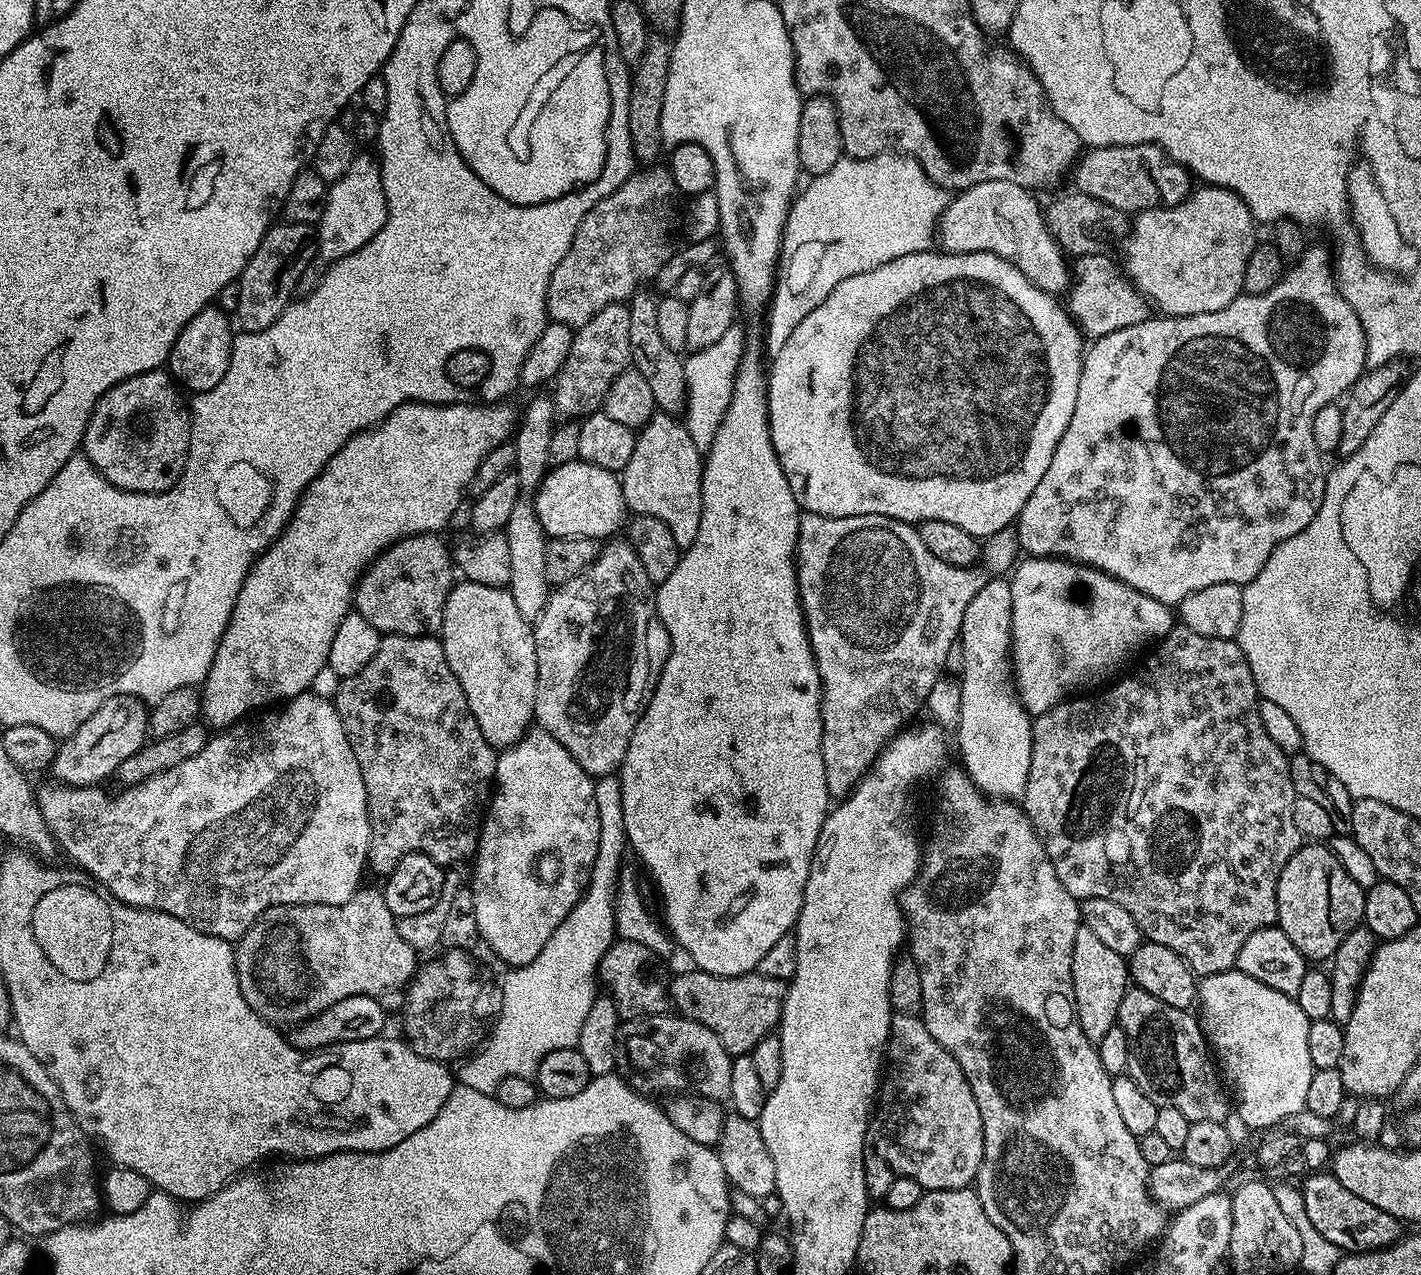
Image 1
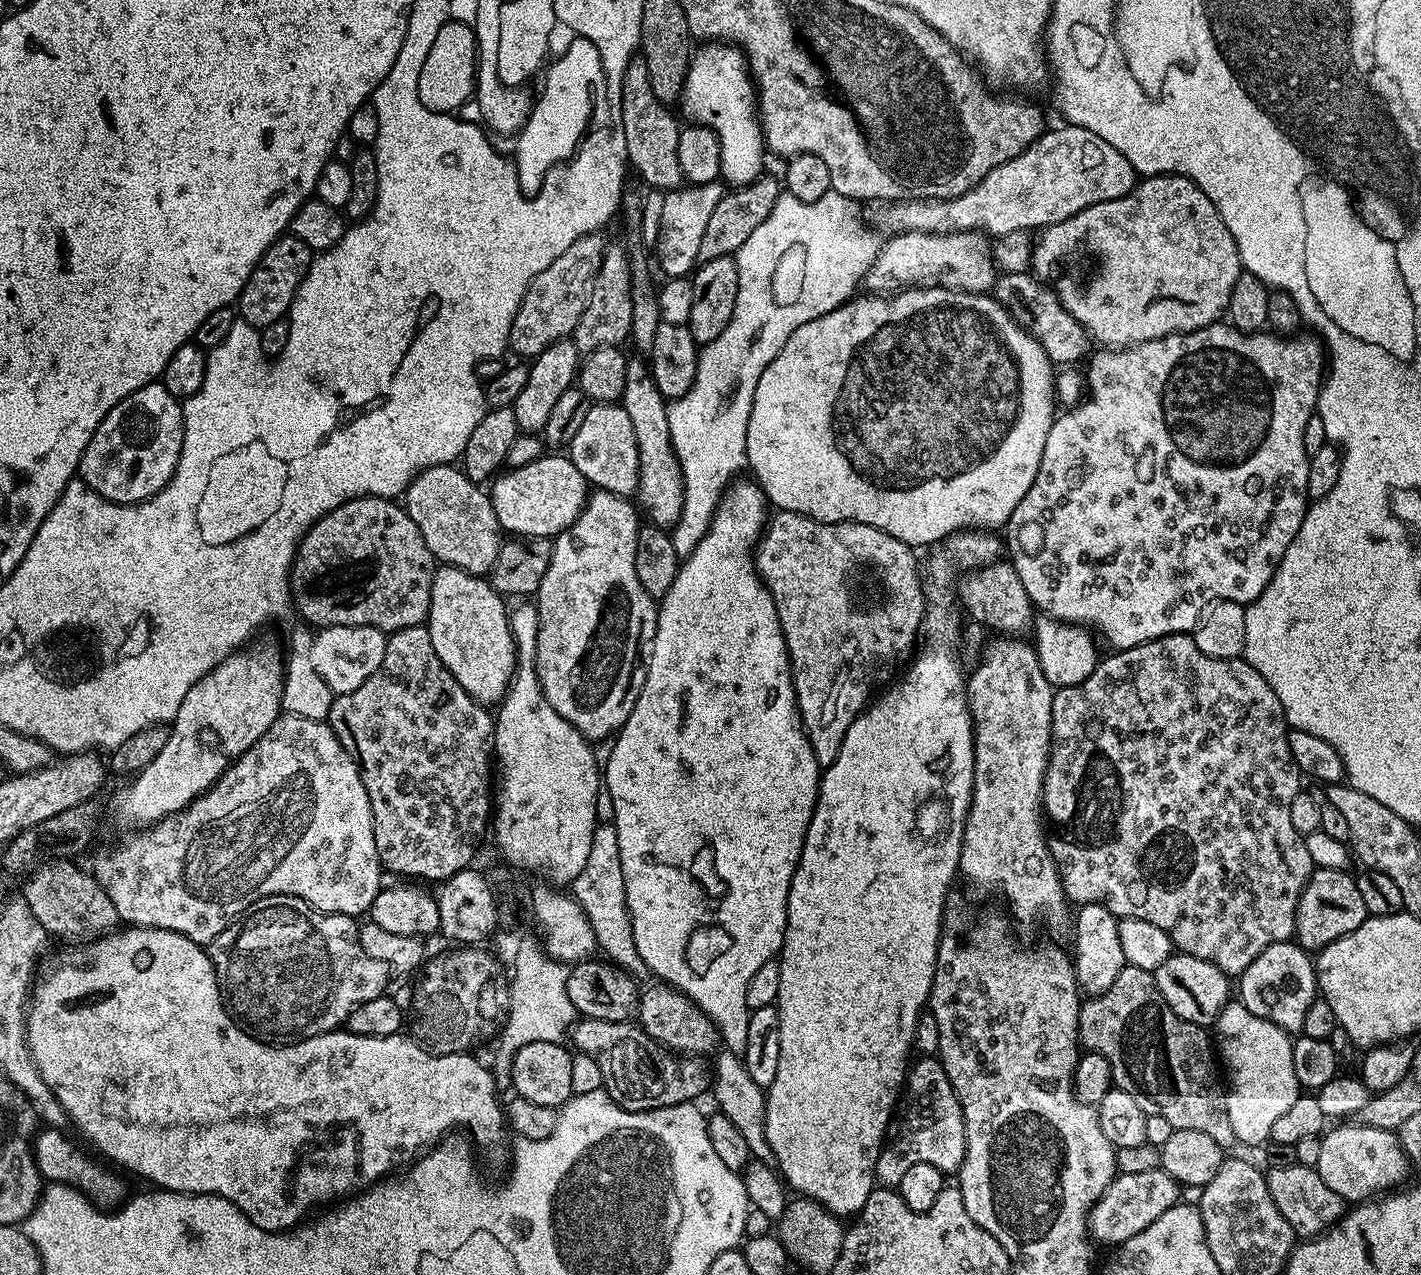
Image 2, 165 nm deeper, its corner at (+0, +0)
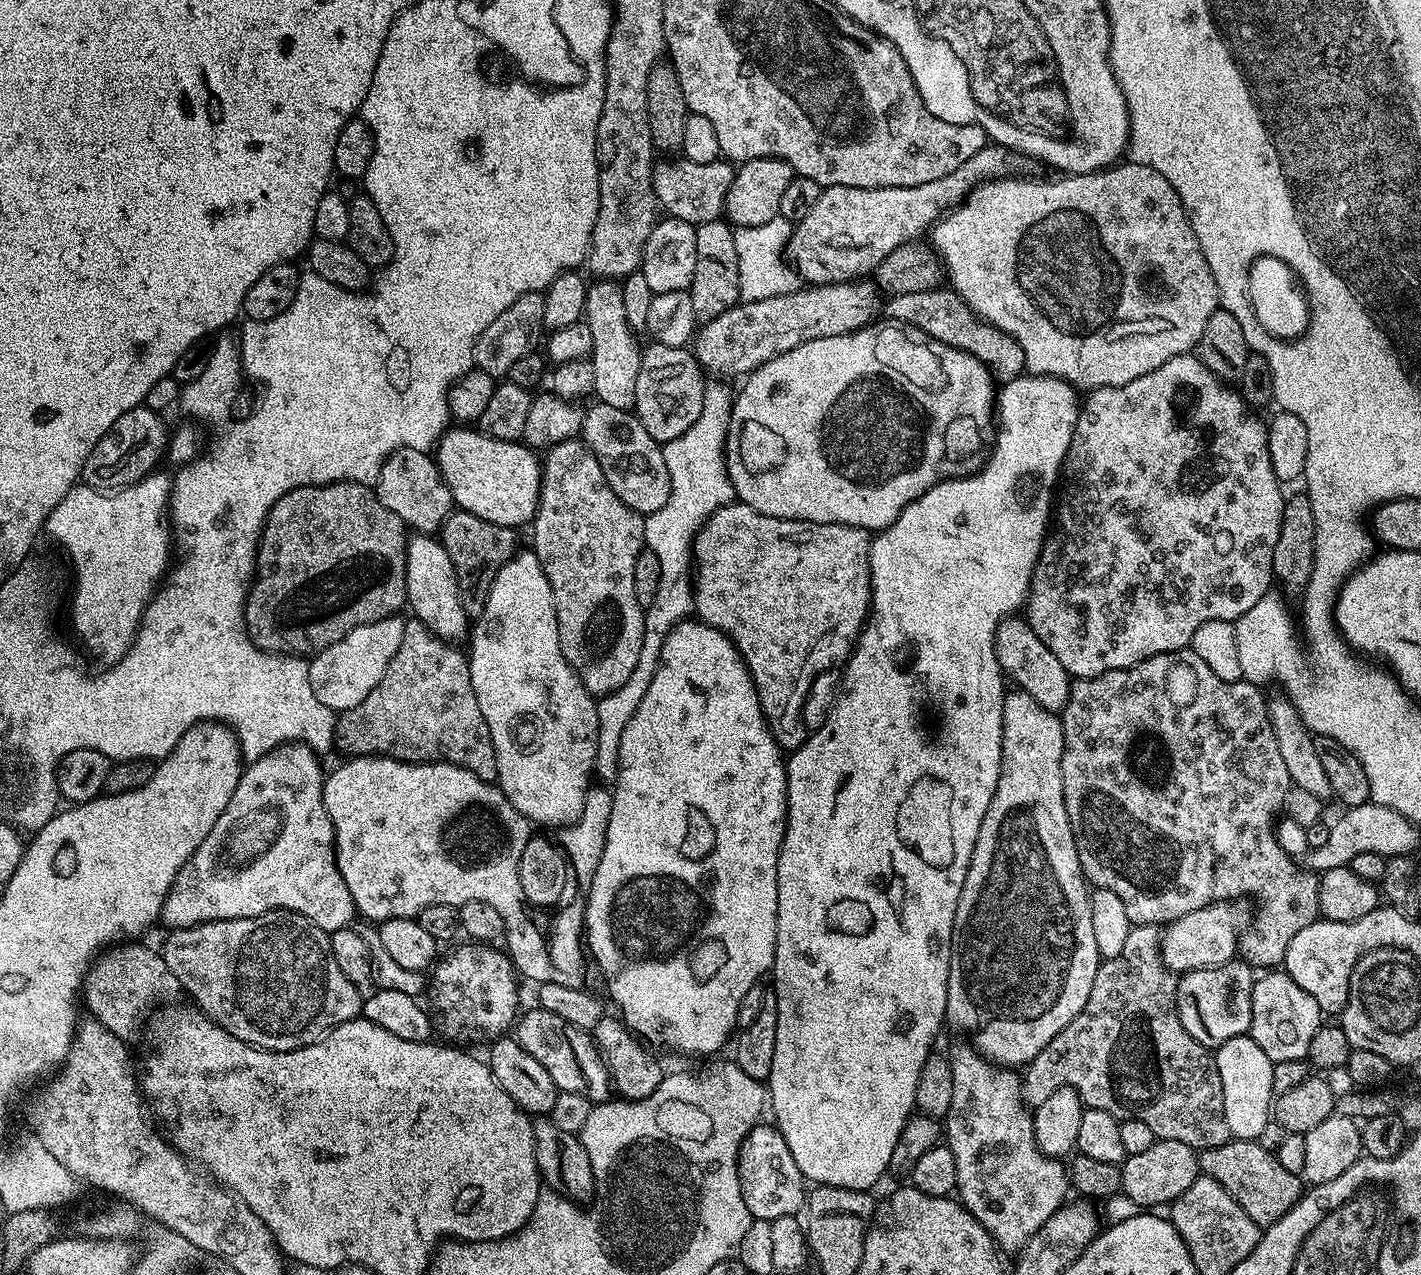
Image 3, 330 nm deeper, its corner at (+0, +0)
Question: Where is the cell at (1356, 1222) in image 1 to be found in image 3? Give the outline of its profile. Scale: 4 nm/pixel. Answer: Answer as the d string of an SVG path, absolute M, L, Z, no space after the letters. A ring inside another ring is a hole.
M1228 1140L1217 1148L1205 1148L1199 1153L1201 1173L1214 1178L1231 1196L1236 1197L1246 1214L1262 1230L1271 1224L1277 1224L1293 1207L1301 1201L1302 1180L1300 1176L1290 1174L1282 1162L1278 1162L1275 1152L1267 1152L1258 1140Z

